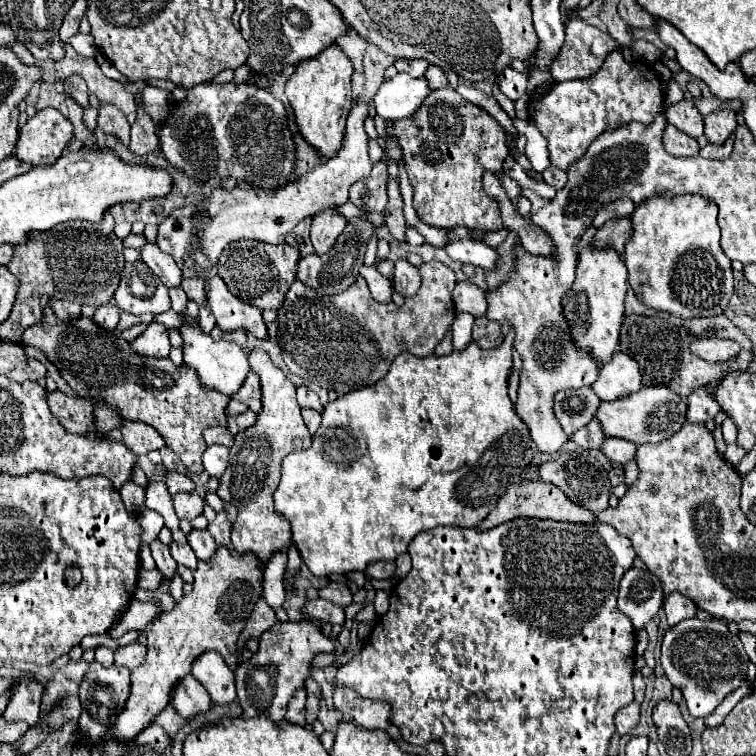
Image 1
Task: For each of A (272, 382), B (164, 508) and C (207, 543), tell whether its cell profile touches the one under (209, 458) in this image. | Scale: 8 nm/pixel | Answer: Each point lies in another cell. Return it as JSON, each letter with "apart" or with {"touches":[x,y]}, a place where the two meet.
{"A":{"touches":[226,465]},"B":"apart","C":"apart"}

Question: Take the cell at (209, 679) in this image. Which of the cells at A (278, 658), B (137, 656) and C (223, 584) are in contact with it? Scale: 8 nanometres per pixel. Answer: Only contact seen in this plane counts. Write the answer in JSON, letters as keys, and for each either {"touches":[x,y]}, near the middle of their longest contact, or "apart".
{"A":{"touches":[235,685]},"B":"apart","C":{"touches":[216,652]}}

